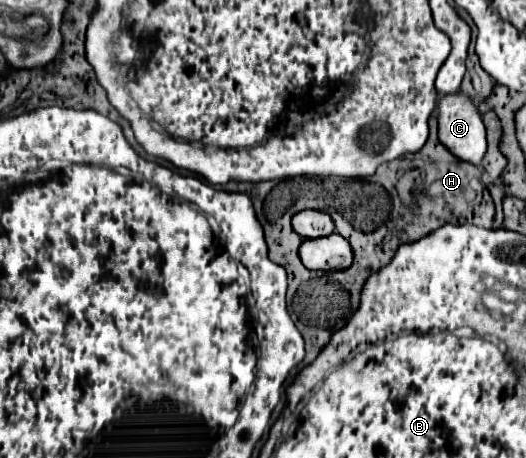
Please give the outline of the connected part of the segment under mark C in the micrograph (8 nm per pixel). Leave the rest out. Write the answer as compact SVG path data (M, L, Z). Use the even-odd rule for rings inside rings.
M463 93L443 95L437 105L439 141L463 161L479 165L487 151L485 127L471 97Z

